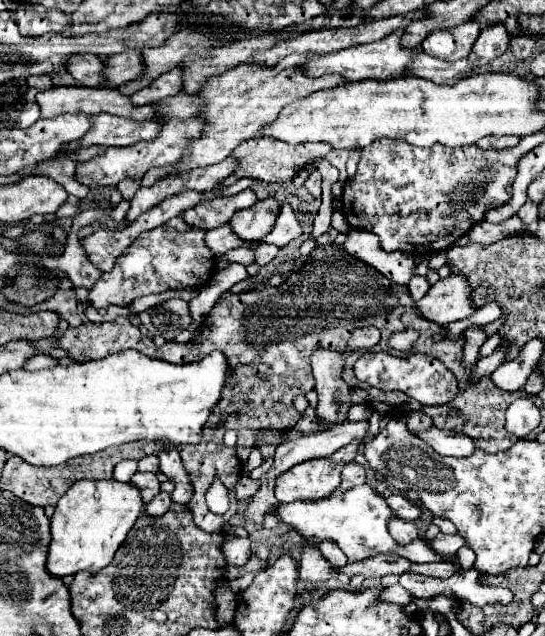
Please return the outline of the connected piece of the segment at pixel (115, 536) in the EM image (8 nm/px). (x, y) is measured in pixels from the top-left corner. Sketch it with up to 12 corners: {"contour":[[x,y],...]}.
{"contour":[[79,480],[51,516],[47,572],[111,564],[143,500]]}

